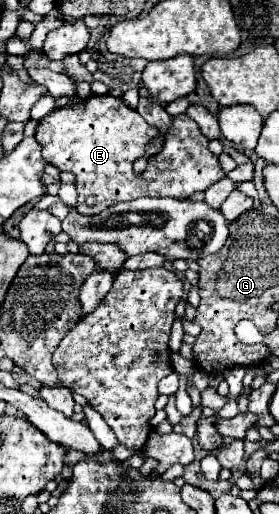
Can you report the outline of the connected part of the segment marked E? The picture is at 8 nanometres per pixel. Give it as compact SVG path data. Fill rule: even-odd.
M90 96L72 106L60 106L38 122L36 140L42 146L42 156L58 170L72 172L76 176L74 186L78 190L78 214L94 216L112 204L136 200L140 196L152 198L190 198L198 190L206 190L226 174L220 168L218 156L208 150L208 140L202 136L198 124L180 114L166 130L166 142L160 154L148 160L148 168L142 176L134 172L134 162L144 156L144 148L158 134L158 128L150 126L136 110L128 108L122 98Z

